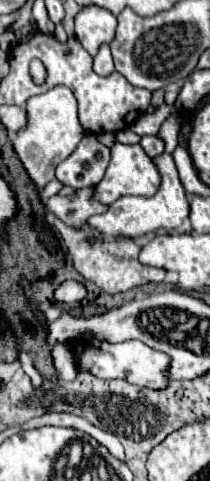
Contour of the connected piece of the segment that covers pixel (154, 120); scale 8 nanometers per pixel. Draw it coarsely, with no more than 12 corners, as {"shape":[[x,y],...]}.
{"shape":[[161,104],[131,124],[139,136],[157,134],[161,124],[177,112]]}

